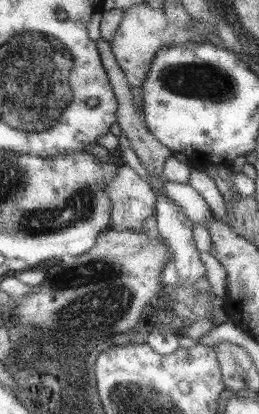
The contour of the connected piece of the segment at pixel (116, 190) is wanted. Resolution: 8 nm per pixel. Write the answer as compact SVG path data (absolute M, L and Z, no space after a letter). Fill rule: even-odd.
M121 162L114 180L105 182L104 192L112 204L110 219L117 231L131 230L144 233L142 222L148 216L154 216L157 196L126 162Z

